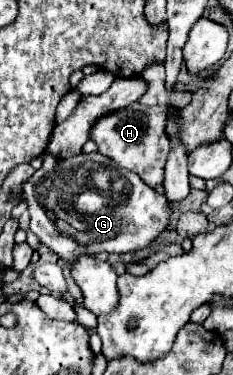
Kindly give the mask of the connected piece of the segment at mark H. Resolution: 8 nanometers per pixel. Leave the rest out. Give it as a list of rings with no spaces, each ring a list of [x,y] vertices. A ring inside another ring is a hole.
[[[139,102],[131,104],[123,112],[115,112],[115,116],[103,116],[95,128],[91,128],[91,140],[99,146],[99,152],[111,160],[115,160],[121,168],[127,168],[139,178],[155,188],[163,184],[163,168],[167,160],[167,134],[165,134],[165,108],[151,106],[143,108]]]

